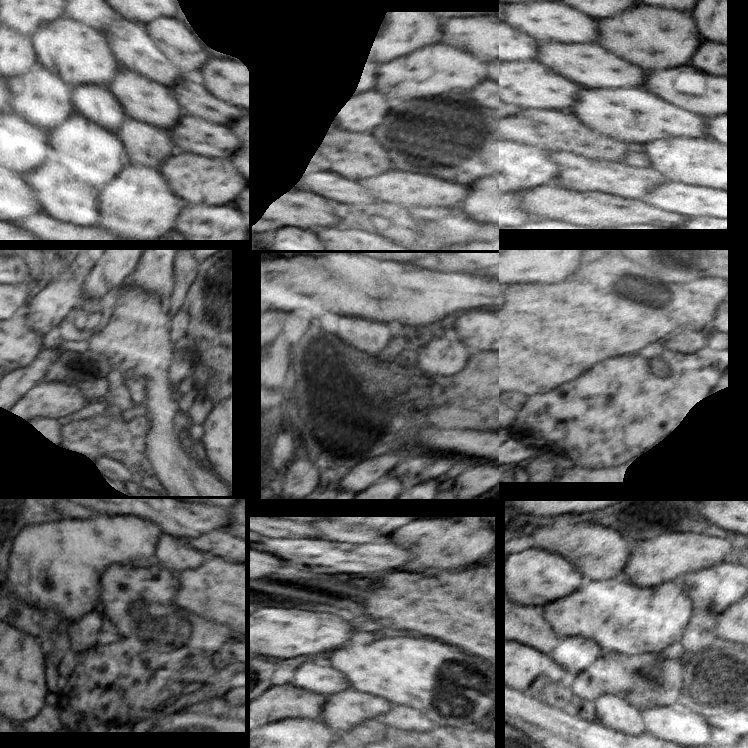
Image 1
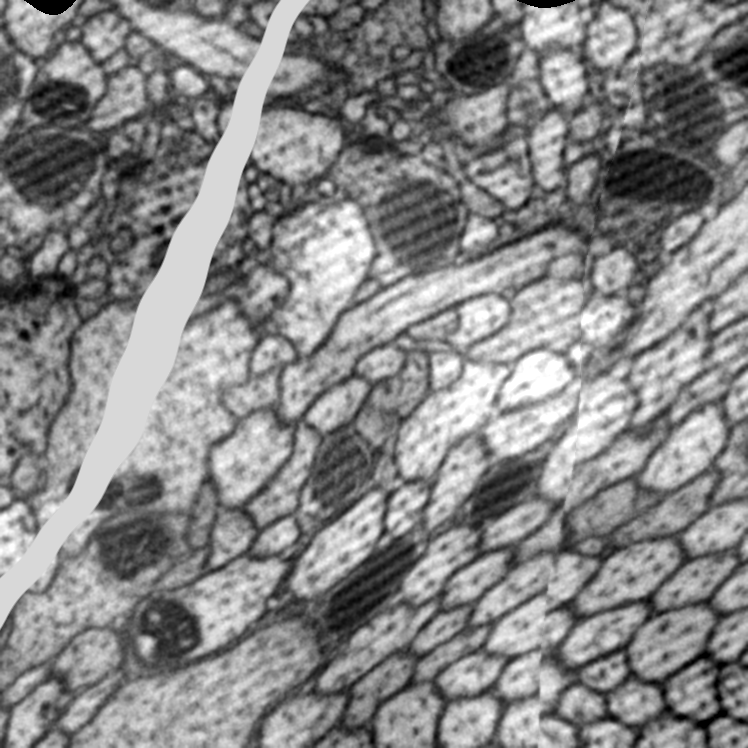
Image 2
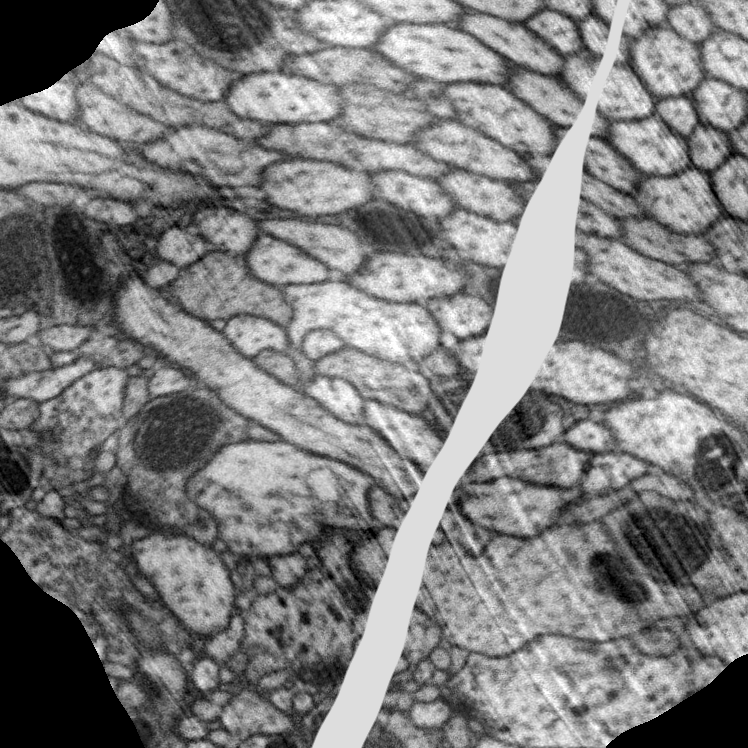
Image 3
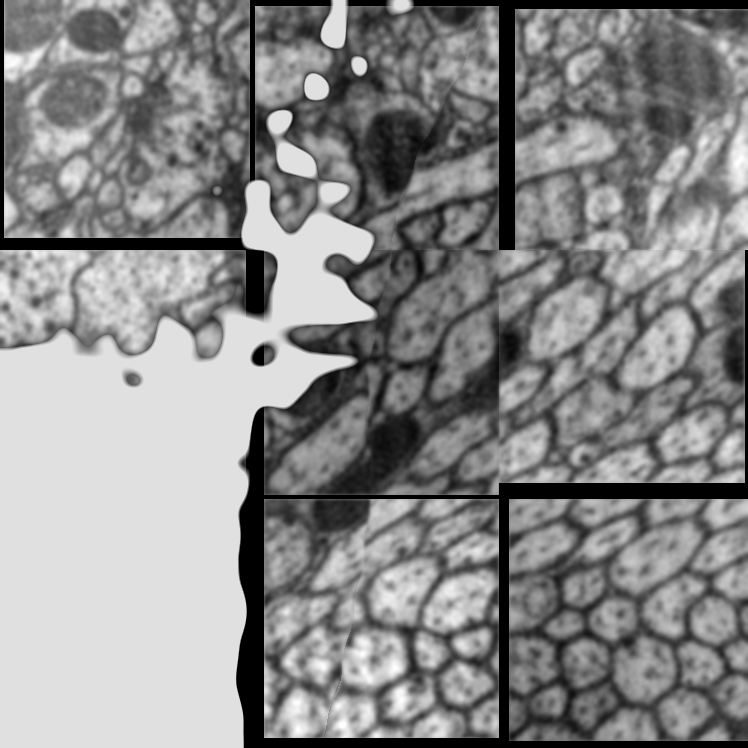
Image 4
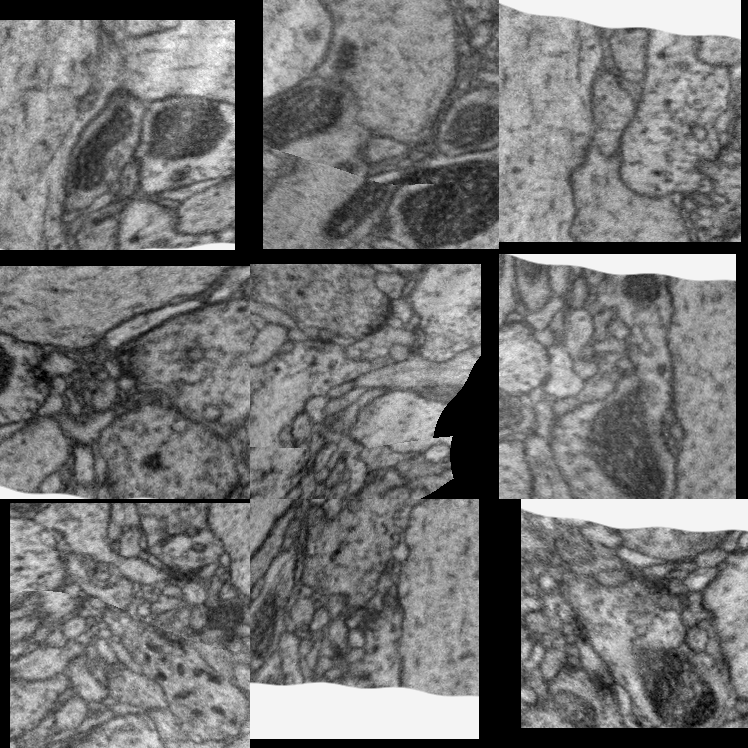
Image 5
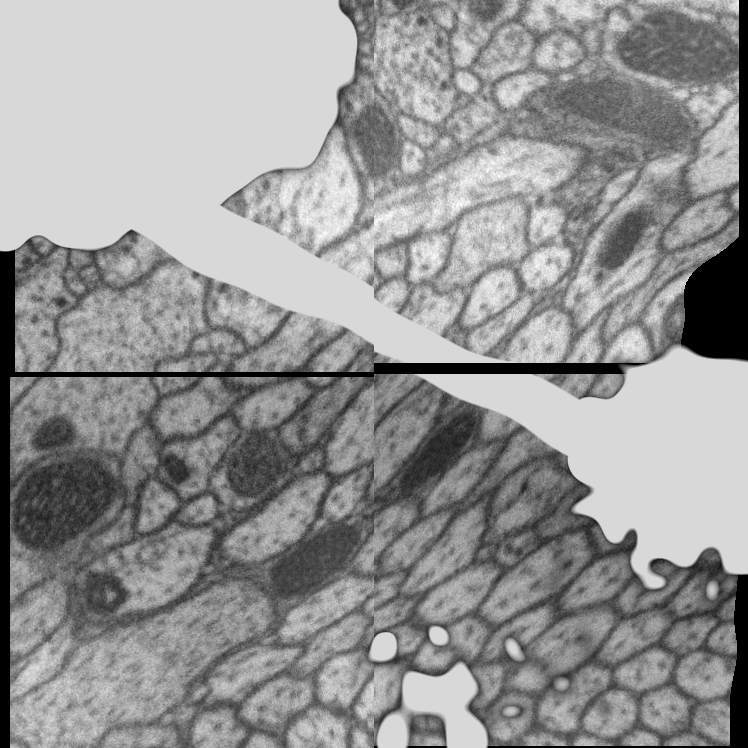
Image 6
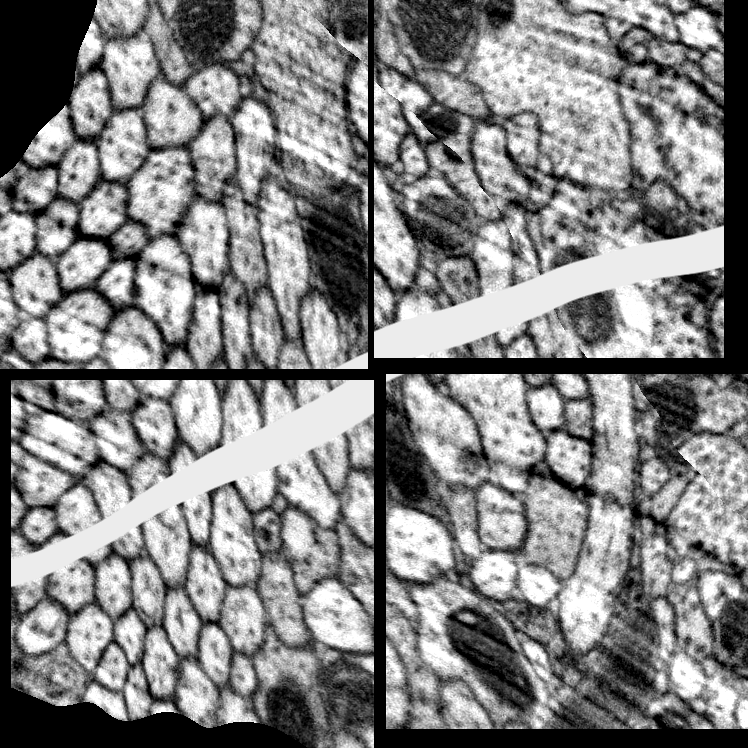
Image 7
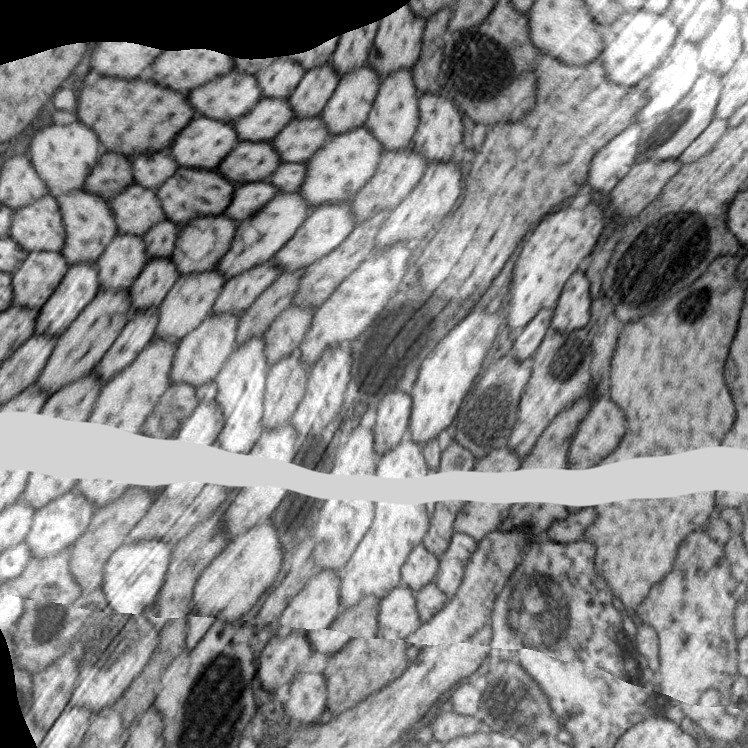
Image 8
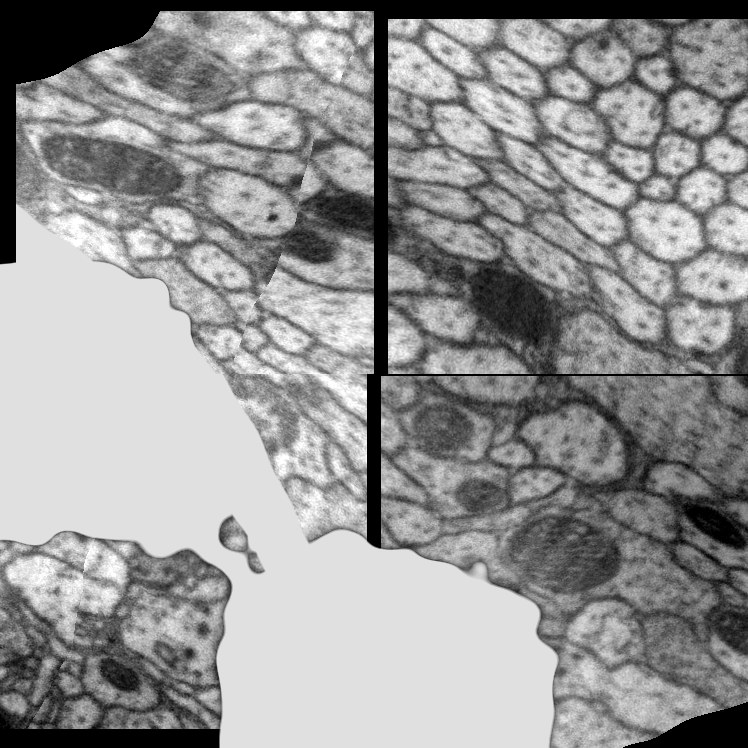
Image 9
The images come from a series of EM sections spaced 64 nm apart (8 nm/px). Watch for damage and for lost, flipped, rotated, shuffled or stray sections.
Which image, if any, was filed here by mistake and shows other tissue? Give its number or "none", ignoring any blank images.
5

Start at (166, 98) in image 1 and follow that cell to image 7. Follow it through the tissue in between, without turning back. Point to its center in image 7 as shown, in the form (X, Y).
(82, 263)

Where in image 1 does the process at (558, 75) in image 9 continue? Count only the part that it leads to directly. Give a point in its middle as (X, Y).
(14, 52)

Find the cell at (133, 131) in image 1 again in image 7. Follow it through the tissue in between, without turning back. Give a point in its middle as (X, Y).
(128, 241)

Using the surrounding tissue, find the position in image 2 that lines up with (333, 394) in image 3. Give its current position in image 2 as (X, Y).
(391, 358)

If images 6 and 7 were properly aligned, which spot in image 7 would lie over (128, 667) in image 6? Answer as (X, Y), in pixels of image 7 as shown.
(305, 38)

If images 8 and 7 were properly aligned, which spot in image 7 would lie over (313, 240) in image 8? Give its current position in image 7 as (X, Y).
(209, 259)

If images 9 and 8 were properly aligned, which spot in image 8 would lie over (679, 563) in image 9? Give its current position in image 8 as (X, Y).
(694, 164)

